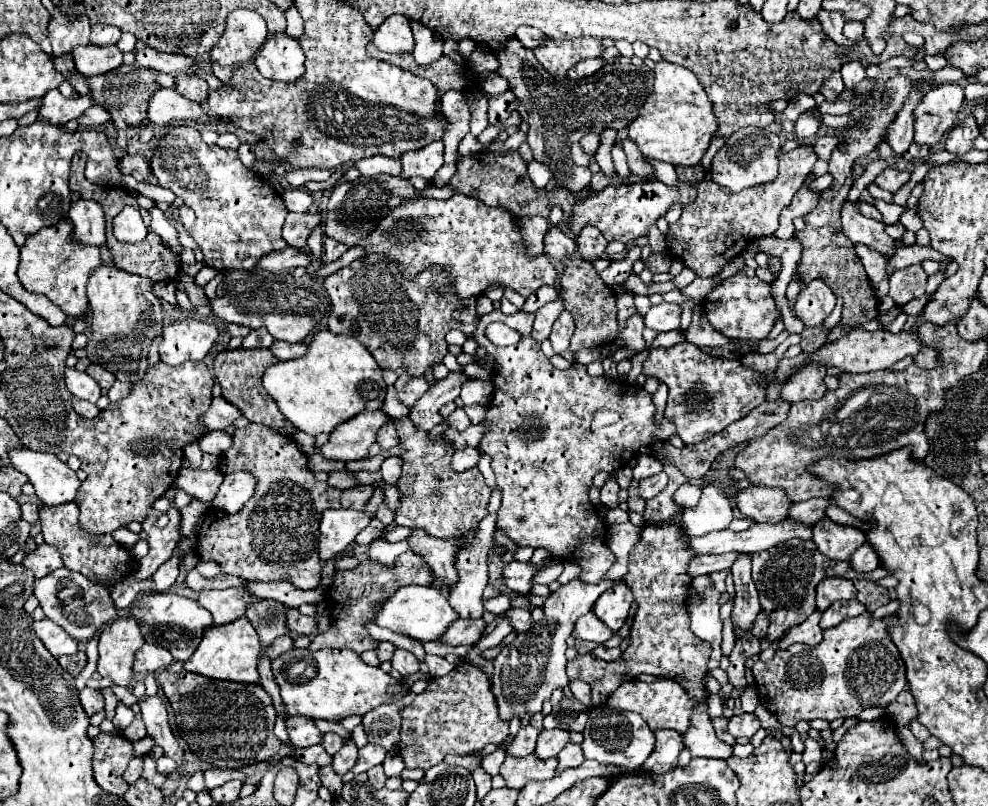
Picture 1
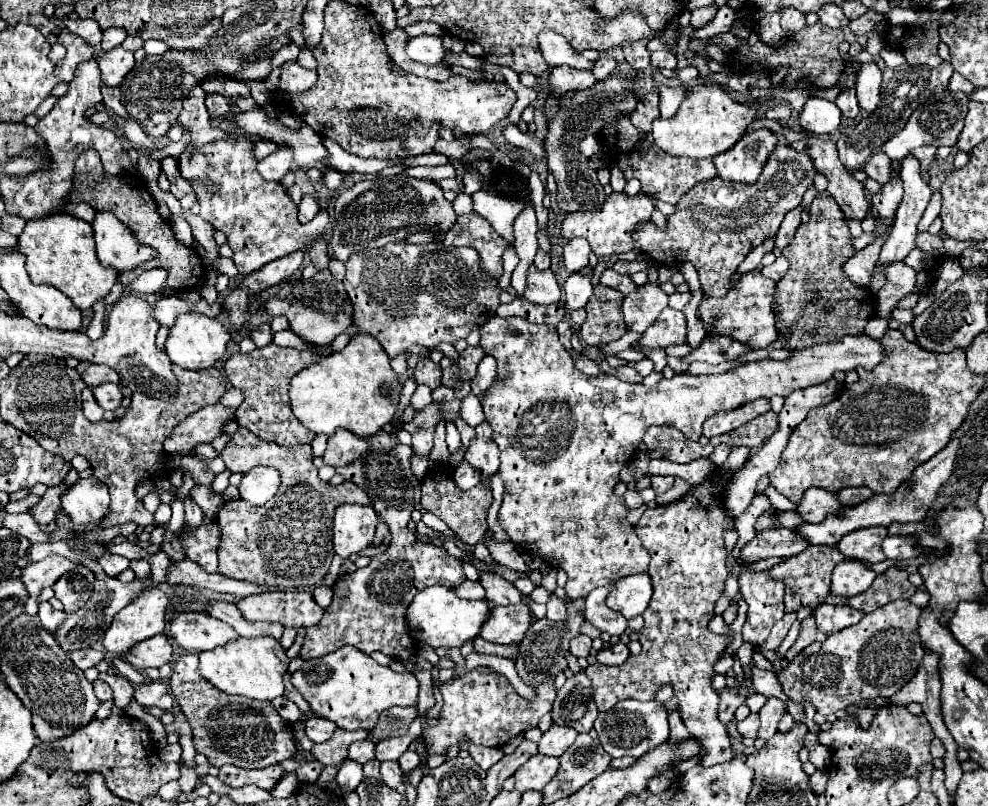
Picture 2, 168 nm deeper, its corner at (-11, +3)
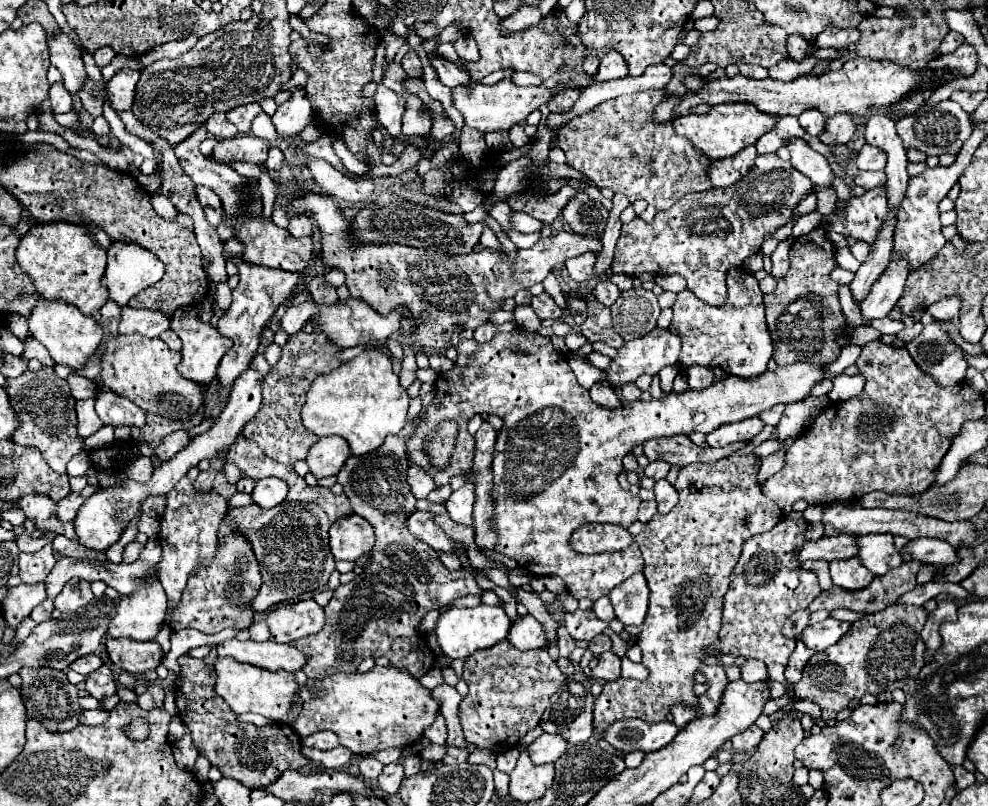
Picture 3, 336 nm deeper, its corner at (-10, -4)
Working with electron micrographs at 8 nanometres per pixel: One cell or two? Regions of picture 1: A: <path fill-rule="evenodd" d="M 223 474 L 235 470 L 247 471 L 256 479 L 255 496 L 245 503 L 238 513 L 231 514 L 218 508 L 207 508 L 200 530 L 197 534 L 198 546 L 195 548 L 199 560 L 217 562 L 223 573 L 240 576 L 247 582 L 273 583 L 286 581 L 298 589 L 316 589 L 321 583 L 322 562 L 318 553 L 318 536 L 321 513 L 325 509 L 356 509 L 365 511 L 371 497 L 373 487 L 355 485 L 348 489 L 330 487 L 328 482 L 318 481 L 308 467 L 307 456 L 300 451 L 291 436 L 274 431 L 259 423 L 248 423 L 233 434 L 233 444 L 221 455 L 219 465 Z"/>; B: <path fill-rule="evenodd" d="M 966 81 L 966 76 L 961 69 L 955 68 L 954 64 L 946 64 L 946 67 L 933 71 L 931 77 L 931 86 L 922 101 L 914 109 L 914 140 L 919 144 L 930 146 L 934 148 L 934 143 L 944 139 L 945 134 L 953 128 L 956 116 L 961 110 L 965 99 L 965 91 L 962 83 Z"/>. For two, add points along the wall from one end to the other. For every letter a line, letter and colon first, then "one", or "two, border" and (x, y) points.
A: one
B: two, border (961, 84), (948, 82), (937, 83), (933, 86)

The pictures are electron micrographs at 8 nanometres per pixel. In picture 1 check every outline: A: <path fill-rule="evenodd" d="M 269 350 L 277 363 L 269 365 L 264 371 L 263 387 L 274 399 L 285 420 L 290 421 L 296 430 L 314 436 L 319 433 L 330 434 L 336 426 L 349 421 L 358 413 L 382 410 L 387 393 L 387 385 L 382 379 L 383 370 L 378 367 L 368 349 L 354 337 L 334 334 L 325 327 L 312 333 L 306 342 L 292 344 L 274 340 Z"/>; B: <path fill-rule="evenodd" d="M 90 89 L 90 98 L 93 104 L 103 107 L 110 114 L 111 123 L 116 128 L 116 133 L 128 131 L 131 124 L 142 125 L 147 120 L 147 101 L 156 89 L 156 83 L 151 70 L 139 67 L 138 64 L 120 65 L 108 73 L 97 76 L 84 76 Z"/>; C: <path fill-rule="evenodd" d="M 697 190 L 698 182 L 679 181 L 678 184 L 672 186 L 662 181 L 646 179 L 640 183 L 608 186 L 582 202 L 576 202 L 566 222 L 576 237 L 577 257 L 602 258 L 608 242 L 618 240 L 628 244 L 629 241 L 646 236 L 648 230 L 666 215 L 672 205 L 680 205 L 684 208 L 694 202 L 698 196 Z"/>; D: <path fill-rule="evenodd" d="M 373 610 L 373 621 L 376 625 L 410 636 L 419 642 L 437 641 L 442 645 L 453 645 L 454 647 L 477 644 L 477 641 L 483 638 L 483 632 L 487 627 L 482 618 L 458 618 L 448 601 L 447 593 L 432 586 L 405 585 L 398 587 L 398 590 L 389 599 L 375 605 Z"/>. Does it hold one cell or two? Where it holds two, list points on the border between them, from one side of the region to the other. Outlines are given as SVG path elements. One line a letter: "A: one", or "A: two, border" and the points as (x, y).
A: two, border (306, 342), (306, 349), (302, 356), (277, 361)
B: one
C: two, border (575, 236), (586, 224), (590, 224), (598, 230), (607, 242)
D: two, border (458, 619), (454, 620), (437, 640)

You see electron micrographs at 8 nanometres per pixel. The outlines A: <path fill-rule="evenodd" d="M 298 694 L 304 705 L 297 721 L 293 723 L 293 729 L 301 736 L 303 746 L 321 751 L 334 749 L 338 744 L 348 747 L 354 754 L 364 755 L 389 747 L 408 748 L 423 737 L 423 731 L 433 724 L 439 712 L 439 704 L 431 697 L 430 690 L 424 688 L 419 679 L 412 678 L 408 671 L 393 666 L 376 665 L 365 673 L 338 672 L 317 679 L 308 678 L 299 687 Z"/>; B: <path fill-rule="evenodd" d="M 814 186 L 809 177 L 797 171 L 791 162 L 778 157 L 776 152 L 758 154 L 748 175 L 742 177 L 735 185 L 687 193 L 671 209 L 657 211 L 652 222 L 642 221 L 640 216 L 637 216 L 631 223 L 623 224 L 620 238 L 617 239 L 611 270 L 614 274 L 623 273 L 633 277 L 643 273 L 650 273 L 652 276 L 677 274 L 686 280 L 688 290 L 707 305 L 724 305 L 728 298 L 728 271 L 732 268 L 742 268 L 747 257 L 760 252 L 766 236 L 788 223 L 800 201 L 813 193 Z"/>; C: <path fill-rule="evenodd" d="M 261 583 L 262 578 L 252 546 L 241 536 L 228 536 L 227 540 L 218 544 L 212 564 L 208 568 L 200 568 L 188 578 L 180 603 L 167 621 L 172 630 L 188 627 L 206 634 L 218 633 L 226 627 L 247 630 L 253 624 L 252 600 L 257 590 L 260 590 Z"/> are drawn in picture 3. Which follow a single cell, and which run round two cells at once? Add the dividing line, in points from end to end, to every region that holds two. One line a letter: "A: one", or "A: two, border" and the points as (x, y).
A: two, border (302, 739), (311, 732), (329, 729), (337, 737), (339, 743)
B: one
C: one

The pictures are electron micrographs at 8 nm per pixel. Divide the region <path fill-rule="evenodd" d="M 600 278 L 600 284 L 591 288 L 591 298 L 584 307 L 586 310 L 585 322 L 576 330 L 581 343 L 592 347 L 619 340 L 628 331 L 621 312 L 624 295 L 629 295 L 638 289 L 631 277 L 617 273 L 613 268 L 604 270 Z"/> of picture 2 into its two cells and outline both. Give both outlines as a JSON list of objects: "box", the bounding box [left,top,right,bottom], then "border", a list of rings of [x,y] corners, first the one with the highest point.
[{"box":[600,268,638,295],"border":[[[613,268],[604,270],[600,278],[601,284],[604,284],[604,286],[607,286],[612,290],[617,290],[623,295],[629,295],[632,292],[636,292],[638,289],[638,286],[632,282],[631,277],[626,276],[625,274],[619,274],[613,270]]]},{"box":[576,283,628,347],"border":[[[601,283],[591,293],[585,322],[576,330],[581,343],[595,347],[619,340],[628,331],[621,312],[624,295]]]}]

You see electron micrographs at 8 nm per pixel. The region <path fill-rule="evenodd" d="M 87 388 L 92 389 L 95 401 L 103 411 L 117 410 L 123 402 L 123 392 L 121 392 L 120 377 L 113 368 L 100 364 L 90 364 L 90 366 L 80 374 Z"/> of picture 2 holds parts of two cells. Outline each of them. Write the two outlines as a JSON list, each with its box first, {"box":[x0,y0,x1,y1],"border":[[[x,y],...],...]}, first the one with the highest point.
[{"box":[80,364,120,389],"border":[[[90,364],[80,376],[90,389],[106,383],[120,383],[119,374],[113,368],[100,364]]]},{"box":[92,383,124,411],"border":[[[106,383],[92,388],[95,401],[103,408],[103,411],[114,411],[121,406],[124,399],[121,391],[120,383]]]}]

